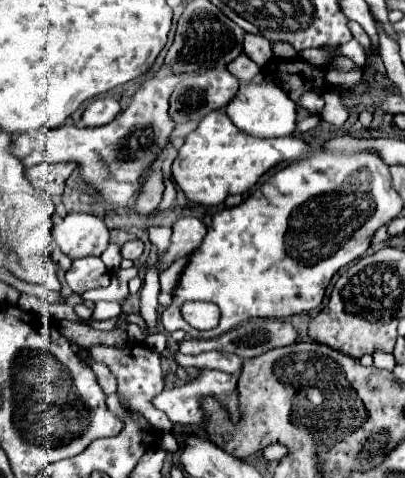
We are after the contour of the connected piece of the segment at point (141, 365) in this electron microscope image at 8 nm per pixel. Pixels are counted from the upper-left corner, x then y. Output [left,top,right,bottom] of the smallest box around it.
[89,343,173,433]

